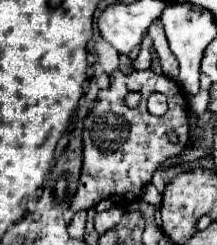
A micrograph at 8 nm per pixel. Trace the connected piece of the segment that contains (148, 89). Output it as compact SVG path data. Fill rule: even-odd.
M114 70L110 74L110 86L106 90L100 90L94 102L94 108L86 114L84 118L84 132L82 132L82 172L80 172L80 182L78 182L78 190L72 198L72 212L80 212L80 210L88 210L94 208L100 200L104 198L120 198L120 206L128 206L132 202L136 202L142 196L142 190L146 184L150 184L152 174L156 172L156 168L168 160L178 156L188 140L188 98L184 94L184 90L178 86L178 82L174 82L172 78L166 78L164 74L154 74L152 70L134 70L132 74L124 74L120 70ZM130 92L140 92L140 104L136 108L128 108L124 104L126 96ZM152 92L160 92L164 96L168 96L168 112L164 116L152 116L146 108L146 100ZM172 128L178 134L178 142L170 142L166 138L166 130Z

